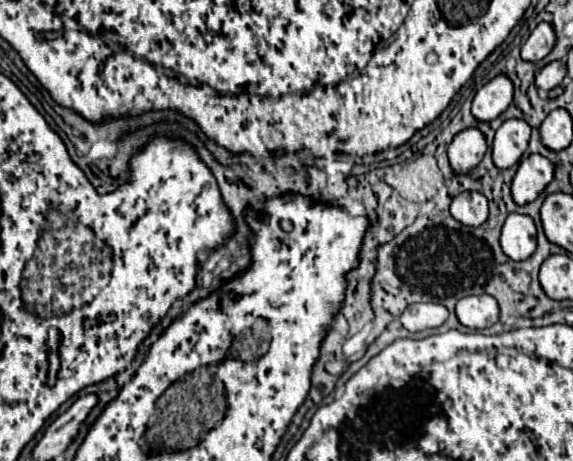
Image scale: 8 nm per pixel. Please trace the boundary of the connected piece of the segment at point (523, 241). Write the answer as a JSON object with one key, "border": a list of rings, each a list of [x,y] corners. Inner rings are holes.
{"border":[[[509,214],[501,232],[501,248],[511,260],[527,260],[537,246],[535,234],[537,230],[529,216]]]}

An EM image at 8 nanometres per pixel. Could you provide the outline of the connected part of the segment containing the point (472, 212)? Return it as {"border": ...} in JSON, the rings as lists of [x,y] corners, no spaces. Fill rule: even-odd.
{"border":[[[461,192],[451,202],[451,214],[465,226],[479,226],[489,216],[487,198],[481,192]]]}

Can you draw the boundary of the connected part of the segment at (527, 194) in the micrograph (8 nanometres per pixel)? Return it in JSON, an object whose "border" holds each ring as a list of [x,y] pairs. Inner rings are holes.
{"border":[[[541,154],[527,156],[525,160],[521,160],[511,184],[511,196],[515,204],[525,206],[533,202],[551,180],[553,180],[553,164]]]}

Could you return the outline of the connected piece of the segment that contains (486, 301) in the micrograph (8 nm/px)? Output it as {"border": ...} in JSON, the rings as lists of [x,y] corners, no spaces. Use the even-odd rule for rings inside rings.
{"border":[[[489,294],[461,298],[455,306],[455,312],[457,312],[459,322],[467,328],[473,328],[473,330],[489,328],[499,320],[497,300]]]}

